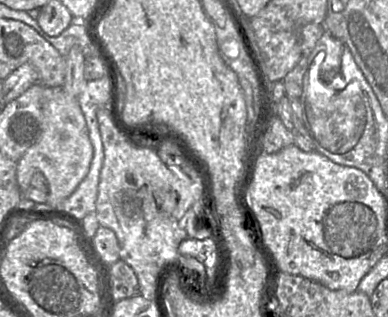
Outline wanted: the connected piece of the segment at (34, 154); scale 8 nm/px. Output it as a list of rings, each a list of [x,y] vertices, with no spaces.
[[[73,46],[65,56],[65,77],[61,87],[46,87],[43,94],[42,133],[17,161],[16,177],[21,192],[31,187],[31,178],[35,172],[41,172],[48,183],[47,201],[51,207],[60,205],[78,186],[89,170],[93,148],[89,139],[85,117],[78,102],[78,96],[85,89],[84,55],[79,46]]]

